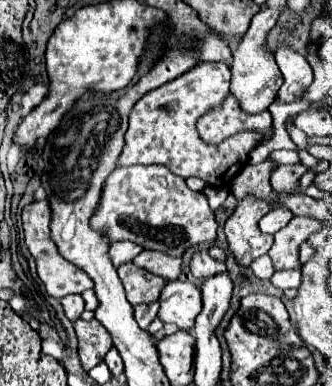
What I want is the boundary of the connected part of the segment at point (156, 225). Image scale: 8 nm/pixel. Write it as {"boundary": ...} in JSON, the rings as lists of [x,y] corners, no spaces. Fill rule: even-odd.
{"boundary":[[[117,166],[101,192],[101,202],[89,220],[93,230],[111,240],[131,240],[147,250],[159,250],[181,258],[187,248],[213,242],[217,238],[217,222],[203,192],[193,192],[185,180],[167,166]]]}

